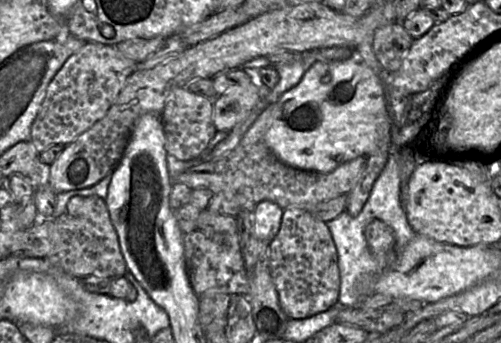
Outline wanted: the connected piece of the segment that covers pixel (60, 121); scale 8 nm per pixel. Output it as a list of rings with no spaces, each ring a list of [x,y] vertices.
[[[86,42],[71,55],[48,85],[46,96],[32,126],[30,141],[40,154],[54,144],[68,145],[103,118],[114,103],[127,79],[136,71],[137,62],[125,57],[114,46]]]

